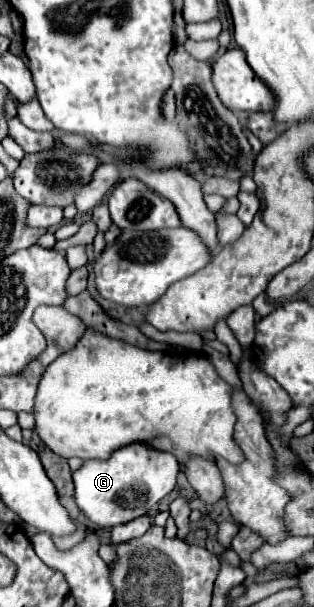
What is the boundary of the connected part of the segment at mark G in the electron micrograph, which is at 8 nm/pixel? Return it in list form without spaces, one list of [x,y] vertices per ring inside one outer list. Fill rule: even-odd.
[[[124,445],[110,459],[88,459],[74,471],[76,503],[84,515],[100,529],[122,525],[136,517],[148,515],[176,487],[180,473],[178,459],[172,453],[158,453],[150,445]]]

